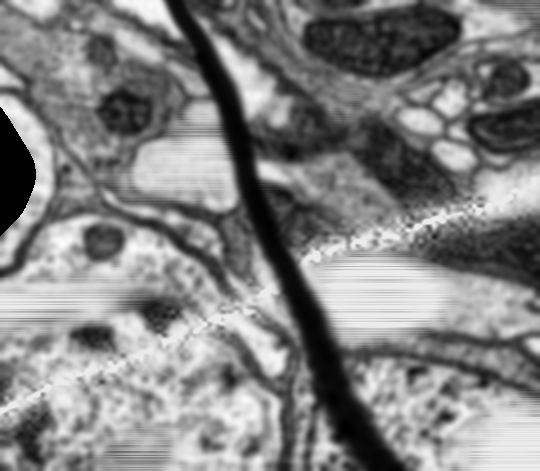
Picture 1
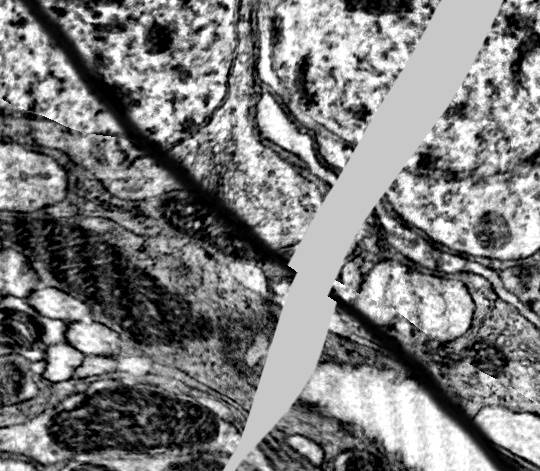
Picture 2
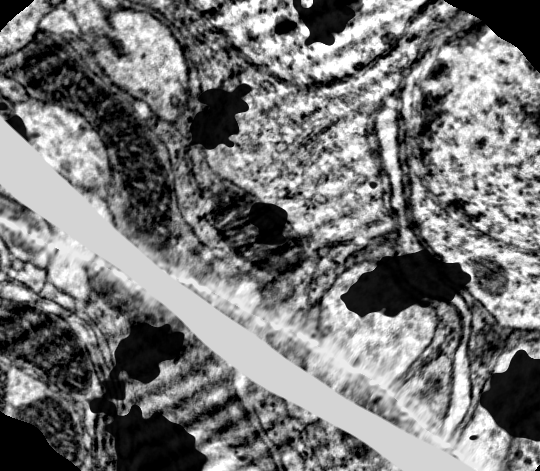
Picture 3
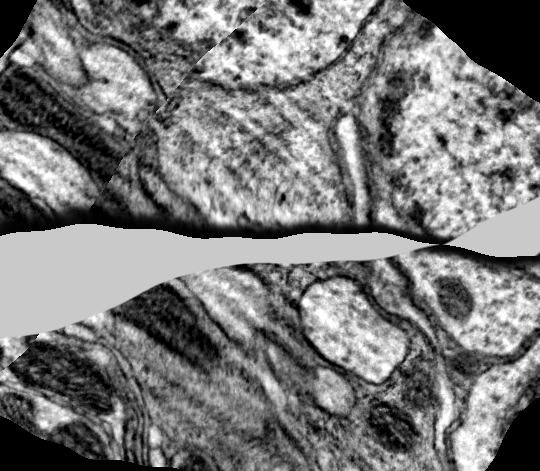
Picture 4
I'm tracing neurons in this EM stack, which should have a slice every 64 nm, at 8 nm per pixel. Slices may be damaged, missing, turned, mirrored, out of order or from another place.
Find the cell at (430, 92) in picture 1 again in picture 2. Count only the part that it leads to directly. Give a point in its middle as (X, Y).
(93, 365)

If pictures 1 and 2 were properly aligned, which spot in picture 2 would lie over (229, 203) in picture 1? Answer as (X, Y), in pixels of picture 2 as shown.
(378, 273)

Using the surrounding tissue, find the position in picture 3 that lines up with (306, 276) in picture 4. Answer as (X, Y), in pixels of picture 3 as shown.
(334, 267)

